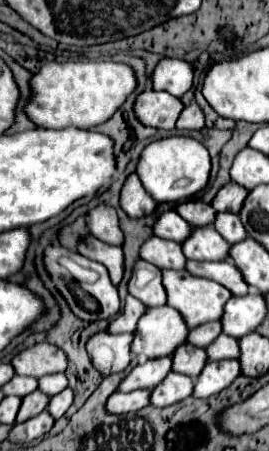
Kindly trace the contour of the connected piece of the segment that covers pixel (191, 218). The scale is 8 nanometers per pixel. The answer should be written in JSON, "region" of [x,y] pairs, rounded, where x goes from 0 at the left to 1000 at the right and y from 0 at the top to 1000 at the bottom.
{"region":[[[688,446],[658,459],[658,472],[710,499],[710,503],[762,503],[762,499],[792,499],[807,468],[755,450],[755,446]]]}

